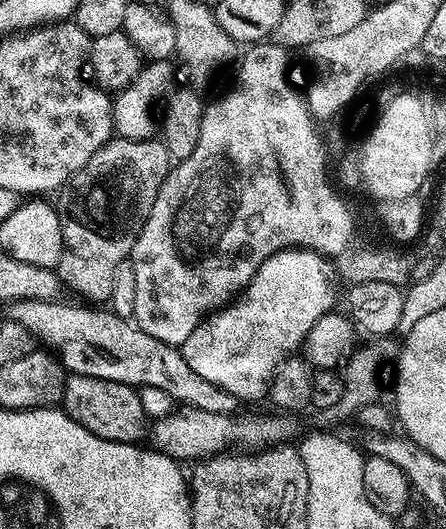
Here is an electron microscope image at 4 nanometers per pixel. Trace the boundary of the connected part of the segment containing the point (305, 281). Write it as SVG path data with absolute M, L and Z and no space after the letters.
M303 248L279 250L270 256L237 297L203 318L194 332L186 336L182 347L186 364L190 364L198 376L210 380L210 384L218 384L218 388L230 392L237 400L244 401L245 398L248 402L256 402L263 399L280 361L297 353L303 347L310 328L314 328L320 317L335 307L332 305L336 302L336 286L332 283L332 266L328 262L331 261L326 260L325 255Z

